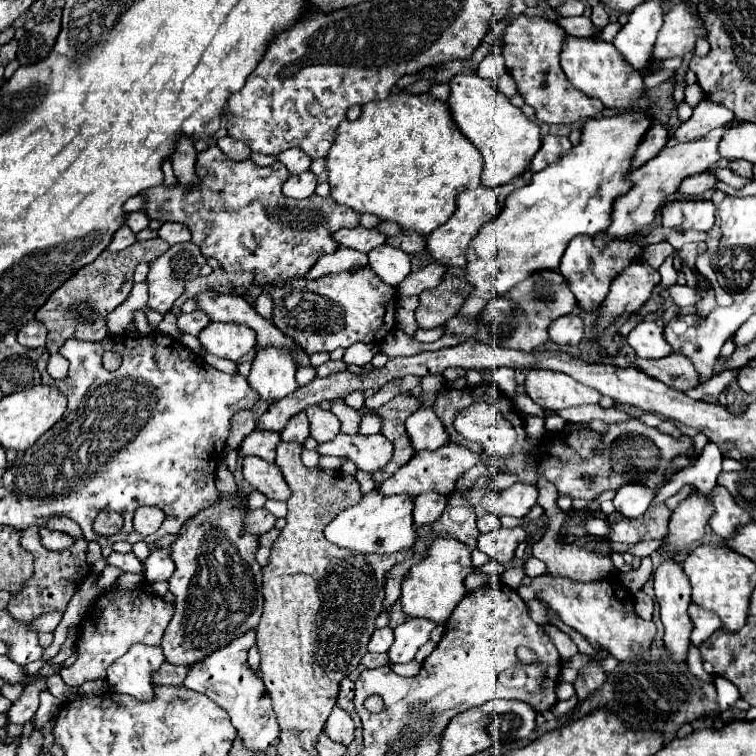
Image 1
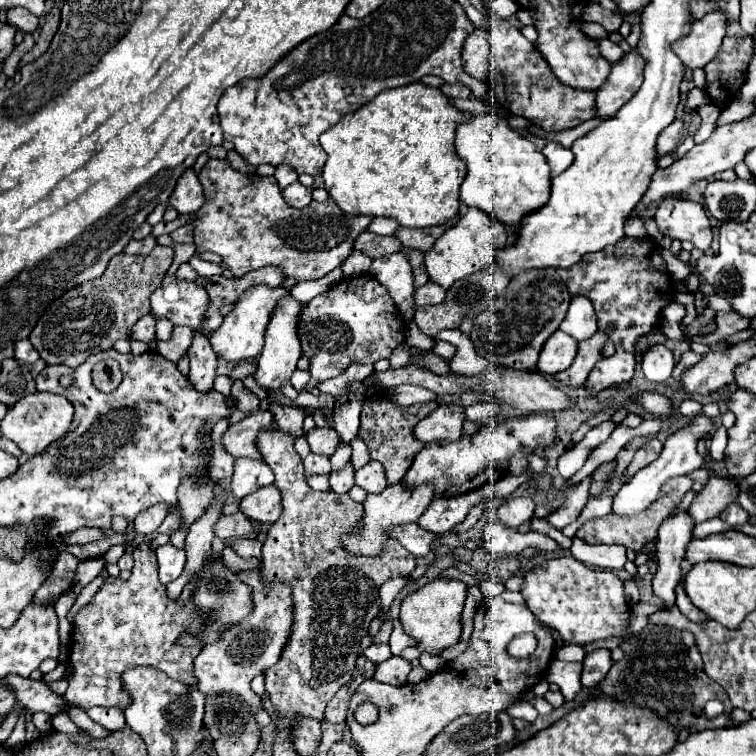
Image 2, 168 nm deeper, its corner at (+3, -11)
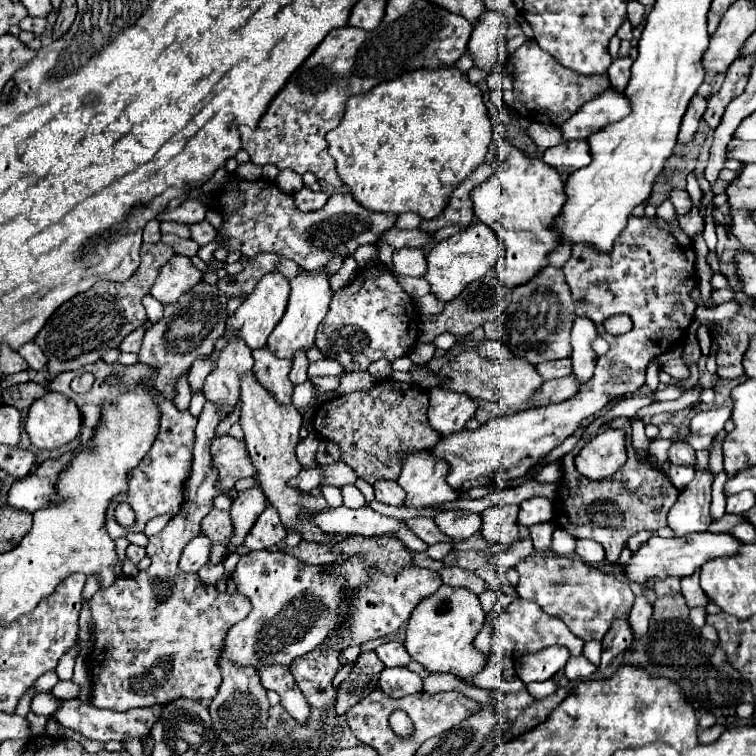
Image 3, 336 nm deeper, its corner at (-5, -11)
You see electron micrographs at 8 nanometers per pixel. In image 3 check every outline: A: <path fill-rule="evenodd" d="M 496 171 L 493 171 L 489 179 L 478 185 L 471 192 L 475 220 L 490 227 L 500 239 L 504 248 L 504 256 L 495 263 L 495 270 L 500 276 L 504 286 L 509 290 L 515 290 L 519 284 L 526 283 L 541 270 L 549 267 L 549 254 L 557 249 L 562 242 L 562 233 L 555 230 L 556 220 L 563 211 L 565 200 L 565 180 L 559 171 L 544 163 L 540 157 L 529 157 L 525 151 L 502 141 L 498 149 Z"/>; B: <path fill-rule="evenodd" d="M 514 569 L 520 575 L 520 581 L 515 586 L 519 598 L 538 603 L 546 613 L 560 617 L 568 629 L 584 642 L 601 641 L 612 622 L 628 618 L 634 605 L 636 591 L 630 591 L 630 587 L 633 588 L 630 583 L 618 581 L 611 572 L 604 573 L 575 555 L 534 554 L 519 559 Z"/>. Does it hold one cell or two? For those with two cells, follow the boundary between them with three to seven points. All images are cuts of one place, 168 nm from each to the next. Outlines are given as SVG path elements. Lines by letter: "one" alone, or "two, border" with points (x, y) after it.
A: one
B: one

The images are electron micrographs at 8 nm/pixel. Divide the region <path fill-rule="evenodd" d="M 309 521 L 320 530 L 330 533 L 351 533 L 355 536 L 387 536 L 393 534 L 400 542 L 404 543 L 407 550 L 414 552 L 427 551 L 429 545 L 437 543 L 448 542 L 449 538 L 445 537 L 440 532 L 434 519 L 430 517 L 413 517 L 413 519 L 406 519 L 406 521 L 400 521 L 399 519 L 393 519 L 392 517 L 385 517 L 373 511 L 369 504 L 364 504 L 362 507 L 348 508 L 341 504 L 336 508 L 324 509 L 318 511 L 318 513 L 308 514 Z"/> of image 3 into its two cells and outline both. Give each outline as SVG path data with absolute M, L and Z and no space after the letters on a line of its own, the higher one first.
M341 504L336 508L308 514L308 518L314 526L327 532L328 535L330 533L351 533L355 536L382 537L393 534L404 543L407 550L426 552L429 547L406 527L404 521L380 515L373 511L369 504L357 508L348 508Z
M413 517L413 519L406 519L404 523L412 533L420 537L428 546L449 541L449 538L440 532L434 519L430 517Z

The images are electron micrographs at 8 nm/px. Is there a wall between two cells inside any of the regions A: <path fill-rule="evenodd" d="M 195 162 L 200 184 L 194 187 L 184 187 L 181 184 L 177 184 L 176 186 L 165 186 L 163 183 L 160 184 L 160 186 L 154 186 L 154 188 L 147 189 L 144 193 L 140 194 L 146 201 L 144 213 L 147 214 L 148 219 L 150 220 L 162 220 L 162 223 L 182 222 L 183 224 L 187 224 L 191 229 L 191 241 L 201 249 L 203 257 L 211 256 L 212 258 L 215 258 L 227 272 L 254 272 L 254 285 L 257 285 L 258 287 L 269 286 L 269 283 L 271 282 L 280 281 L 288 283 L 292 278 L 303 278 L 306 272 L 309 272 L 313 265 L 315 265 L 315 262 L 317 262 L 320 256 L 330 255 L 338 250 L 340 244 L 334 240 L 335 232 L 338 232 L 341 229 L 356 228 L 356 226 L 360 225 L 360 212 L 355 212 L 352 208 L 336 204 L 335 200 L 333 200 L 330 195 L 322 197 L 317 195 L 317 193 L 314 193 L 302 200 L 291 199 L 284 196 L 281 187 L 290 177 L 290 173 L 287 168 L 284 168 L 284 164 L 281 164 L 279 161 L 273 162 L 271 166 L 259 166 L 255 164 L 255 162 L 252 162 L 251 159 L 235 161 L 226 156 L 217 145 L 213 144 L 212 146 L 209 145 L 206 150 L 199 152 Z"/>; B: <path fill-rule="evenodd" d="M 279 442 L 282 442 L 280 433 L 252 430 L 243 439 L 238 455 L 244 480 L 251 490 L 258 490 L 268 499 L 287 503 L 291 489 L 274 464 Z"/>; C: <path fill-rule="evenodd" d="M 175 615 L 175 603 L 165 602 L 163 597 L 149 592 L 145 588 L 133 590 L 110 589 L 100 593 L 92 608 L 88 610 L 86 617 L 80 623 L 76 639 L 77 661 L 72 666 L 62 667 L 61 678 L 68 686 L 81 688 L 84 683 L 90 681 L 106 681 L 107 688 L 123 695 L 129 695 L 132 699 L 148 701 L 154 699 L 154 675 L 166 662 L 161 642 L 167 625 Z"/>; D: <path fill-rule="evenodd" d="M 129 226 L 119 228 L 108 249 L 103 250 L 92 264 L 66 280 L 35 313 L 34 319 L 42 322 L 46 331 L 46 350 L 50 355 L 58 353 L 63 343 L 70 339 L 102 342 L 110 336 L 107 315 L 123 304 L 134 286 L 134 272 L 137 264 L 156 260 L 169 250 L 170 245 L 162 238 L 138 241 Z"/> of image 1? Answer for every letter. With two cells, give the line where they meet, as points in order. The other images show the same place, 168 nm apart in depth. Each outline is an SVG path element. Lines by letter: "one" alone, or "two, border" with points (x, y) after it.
A: one
B: two, border (240, 458), (242, 456), (254, 455), (273, 463)
C: two, border (159, 647), (135, 643), (106, 670), (106, 680)
D: two, border (136, 242), (119, 251), (108, 249)

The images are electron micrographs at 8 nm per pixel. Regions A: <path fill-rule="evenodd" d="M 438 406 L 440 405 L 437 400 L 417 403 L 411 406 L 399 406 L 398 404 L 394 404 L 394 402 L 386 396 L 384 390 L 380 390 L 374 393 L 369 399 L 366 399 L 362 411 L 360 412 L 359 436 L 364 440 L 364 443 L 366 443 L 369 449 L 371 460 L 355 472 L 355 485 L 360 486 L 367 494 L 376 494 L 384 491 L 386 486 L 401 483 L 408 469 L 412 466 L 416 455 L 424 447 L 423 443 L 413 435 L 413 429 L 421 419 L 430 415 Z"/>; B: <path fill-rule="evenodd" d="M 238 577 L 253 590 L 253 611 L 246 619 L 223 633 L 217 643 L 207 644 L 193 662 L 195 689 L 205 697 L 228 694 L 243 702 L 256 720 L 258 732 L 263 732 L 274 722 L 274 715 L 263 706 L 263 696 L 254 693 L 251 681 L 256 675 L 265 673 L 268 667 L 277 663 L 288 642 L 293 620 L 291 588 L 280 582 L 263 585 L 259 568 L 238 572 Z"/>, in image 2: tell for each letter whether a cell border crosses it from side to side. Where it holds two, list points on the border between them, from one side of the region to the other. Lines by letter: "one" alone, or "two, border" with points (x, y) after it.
A: two, border (371, 460), (376, 460), (383, 467), (388, 485)
B: one

